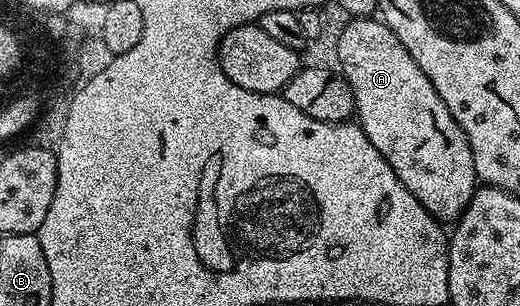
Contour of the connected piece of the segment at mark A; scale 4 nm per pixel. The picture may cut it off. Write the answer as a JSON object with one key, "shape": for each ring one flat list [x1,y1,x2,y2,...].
{"shape":[[351,18,346,22,339,32,338,67,353,90,359,129,431,216,440,222,458,220,477,187,473,154,461,126,441,102,425,70,413,62,409,50,382,19]]}

